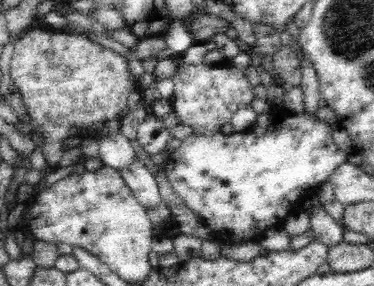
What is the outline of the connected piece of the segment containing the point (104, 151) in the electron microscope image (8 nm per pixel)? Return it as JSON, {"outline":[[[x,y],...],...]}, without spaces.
{"outline":[[[120,131],[108,138],[97,136],[94,138],[99,143],[99,158],[103,165],[116,170],[124,170],[130,168],[134,163],[134,159],[136,159],[134,147],[132,147],[130,140],[120,134]]]}

